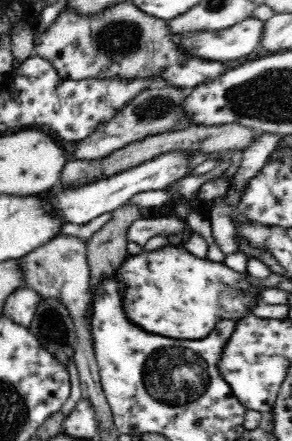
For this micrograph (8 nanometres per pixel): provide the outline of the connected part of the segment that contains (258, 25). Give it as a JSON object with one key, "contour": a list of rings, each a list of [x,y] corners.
{"contour":[[[249,18],[236,26],[227,28],[220,32],[199,32],[198,34],[191,34],[190,36],[176,36],[176,42],[190,54],[190,56],[200,57],[205,60],[212,60],[217,62],[232,61],[232,59],[240,59],[250,55],[257,55],[261,38],[264,32],[264,21],[260,19]]]}

